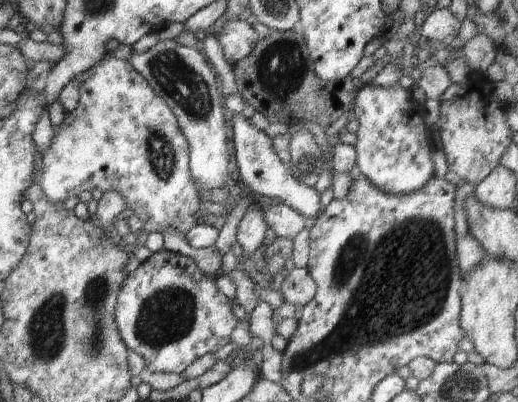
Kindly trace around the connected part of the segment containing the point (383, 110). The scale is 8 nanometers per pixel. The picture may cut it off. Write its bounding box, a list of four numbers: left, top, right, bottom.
[353,83,436,194]

